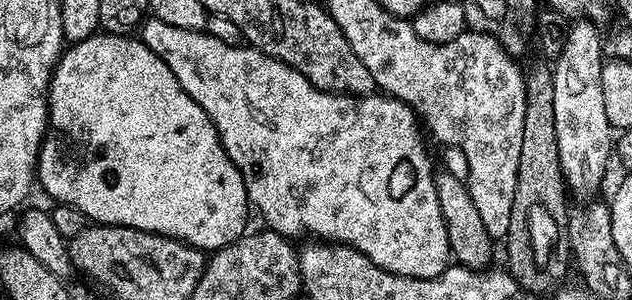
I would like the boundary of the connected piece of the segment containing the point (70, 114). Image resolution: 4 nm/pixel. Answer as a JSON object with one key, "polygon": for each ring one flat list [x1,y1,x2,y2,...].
{"polygon":[[97,33,88,39,82,39,71,44,72,47,63,52,56,60,53,73,48,84,48,112,47,126,56,130,52,139,52,147,56,155,41,154,38,159,38,183,44,186,44,191,50,198,56,199,57,204,65,203,78,209,96,225,111,225,114,227,133,227,139,231,153,231,155,235,164,235,167,239,179,239,190,247,199,247,205,253,215,253,222,247,229,247,245,234,244,226,248,223,248,190,244,184,242,173,230,161,226,149,216,132,216,126,210,117,178,85,178,77,170,73,170,65,162,61,162,57,155,55,139,38,129,37,124,33]]}

